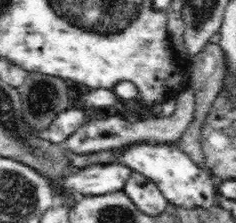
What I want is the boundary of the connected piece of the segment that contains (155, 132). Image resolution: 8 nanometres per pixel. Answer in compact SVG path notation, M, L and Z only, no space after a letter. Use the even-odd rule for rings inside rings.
M187 88L178 94L177 106L175 106L171 116L148 116L145 119L139 118L135 122L117 116L92 119L83 124L79 130L75 130L75 134L64 142L63 148L75 154L93 154L102 150L123 148L123 146L135 144L135 142L175 144L177 140L181 140L181 136L189 128L189 123L196 109L195 105L195 91L192 88Z

